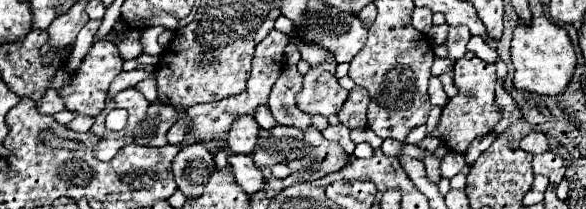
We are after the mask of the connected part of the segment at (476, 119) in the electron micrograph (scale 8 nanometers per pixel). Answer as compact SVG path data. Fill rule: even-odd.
M466 52L466 56L454 64L454 84L458 86L460 94L456 98L450 98L448 104L442 108L442 116L436 130L440 134L440 140L448 146L448 150L464 154L472 140L490 134L494 126L502 120L502 108L496 104L494 98L496 66L480 60L472 52ZM468 94L472 94L472 98L468 98Z

